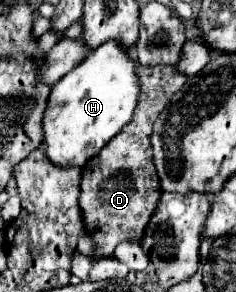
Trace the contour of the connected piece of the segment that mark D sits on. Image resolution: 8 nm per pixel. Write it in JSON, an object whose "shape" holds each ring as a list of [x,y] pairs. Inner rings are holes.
{"shape":[[[138,62],[136,72],[140,78],[140,96],[130,124],[126,124],[126,128],[122,128],[122,132],[118,132],[118,136],[114,136],[114,140],[110,140],[110,144],[106,144],[106,148],[102,148],[102,152],[82,168],[82,194],[78,202],[82,208],[86,232],[94,244],[94,258],[110,258],[116,244],[122,240],[140,242],[162,194],[152,162],[152,124],[156,122],[162,108],[166,108],[174,92],[182,88],[186,76],[174,72],[170,66],[142,66]]]}

